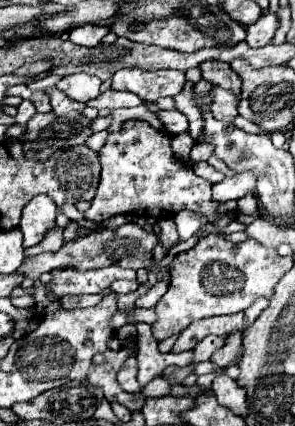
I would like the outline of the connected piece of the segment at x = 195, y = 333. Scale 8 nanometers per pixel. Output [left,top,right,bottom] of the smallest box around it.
[173,297,269,353]

